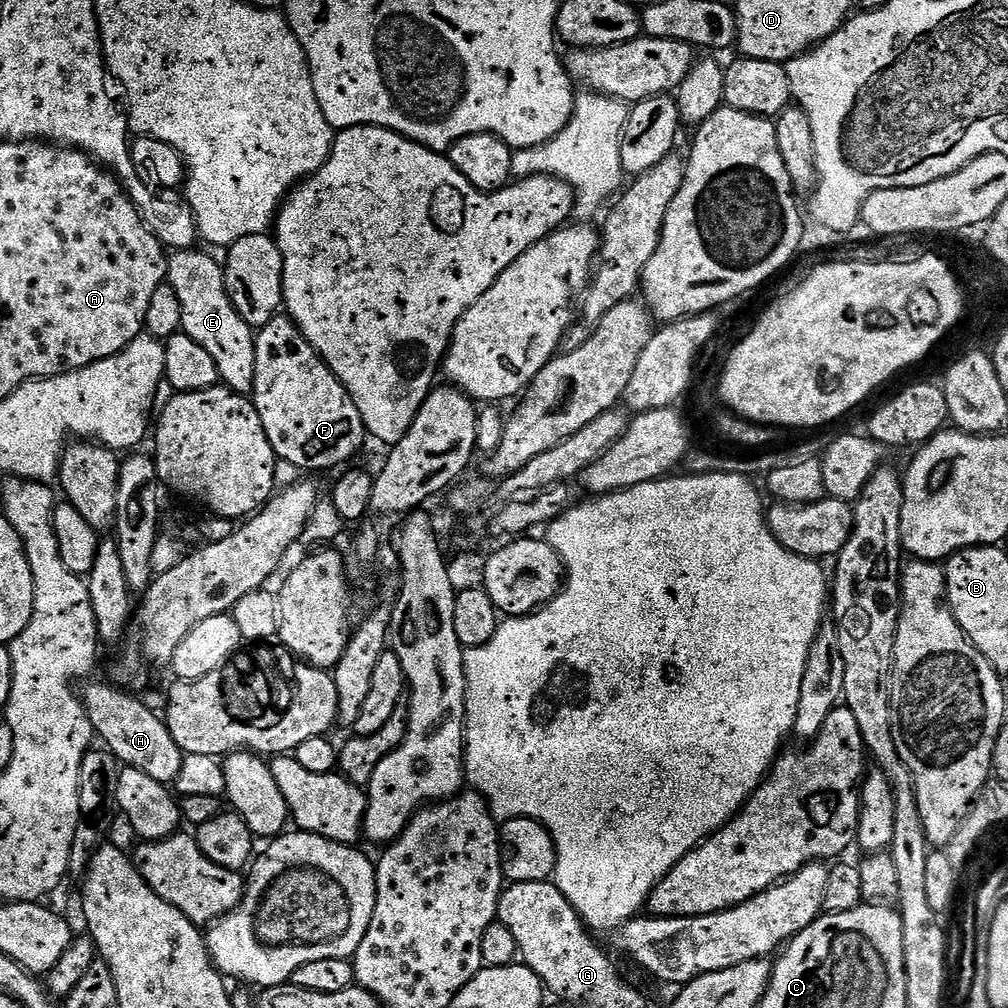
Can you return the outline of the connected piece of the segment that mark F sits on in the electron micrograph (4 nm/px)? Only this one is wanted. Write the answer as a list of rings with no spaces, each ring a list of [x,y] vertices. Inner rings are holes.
[[[275,316],[265,328],[255,333],[255,338],[254,386],[250,399],[256,405],[256,413],[258,418],[262,418],[266,438],[270,438],[270,446],[277,457],[293,463],[300,470],[309,468],[312,472],[318,471],[319,468],[339,469],[347,465],[347,460],[363,446],[364,440],[366,441],[366,433],[362,414],[358,414],[358,406],[354,406],[342,382],[338,382],[336,375],[328,369],[326,362],[314,350],[314,346],[306,342],[291,316]]]

